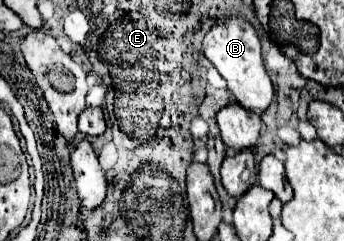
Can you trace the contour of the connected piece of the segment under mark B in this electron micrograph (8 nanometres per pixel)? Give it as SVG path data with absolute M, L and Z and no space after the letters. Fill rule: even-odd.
M229 18L227 26L215 24L203 40L203 54L213 62L217 72L225 78L227 88L245 110L257 112L261 116L269 108L273 100L273 84L261 60L259 36L245 18Z

